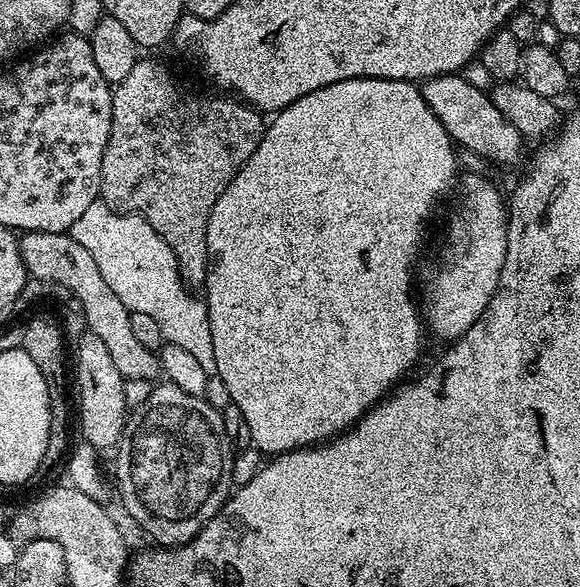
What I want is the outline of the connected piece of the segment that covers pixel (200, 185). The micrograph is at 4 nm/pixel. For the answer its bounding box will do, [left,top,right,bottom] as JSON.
[99,57,265,289]

